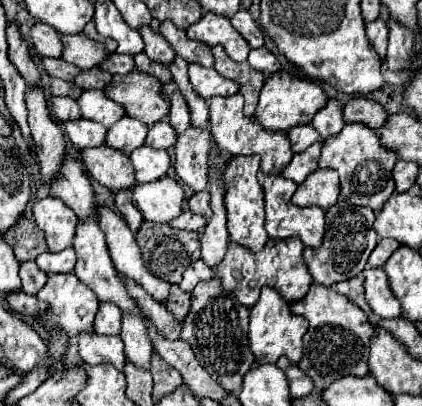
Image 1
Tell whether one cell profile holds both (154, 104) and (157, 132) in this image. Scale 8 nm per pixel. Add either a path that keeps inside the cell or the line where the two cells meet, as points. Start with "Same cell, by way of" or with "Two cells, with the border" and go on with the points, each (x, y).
Two cells, with the border (149, 126), (152, 123), (157, 123), (158, 121), (166, 119)

